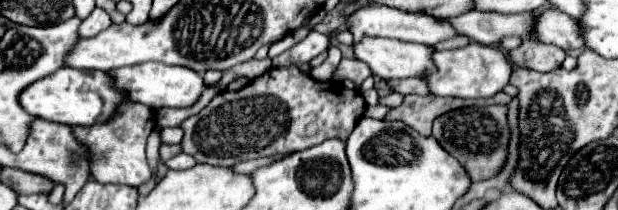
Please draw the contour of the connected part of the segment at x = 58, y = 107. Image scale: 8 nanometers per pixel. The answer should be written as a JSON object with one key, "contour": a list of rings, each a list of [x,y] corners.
{"contour":[[[62,68],[56,74],[34,82],[20,94],[20,104],[28,114],[68,126],[94,126],[110,122],[124,102],[126,98],[122,98],[118,90],[110,90],[110,74],[102,70]]]}

